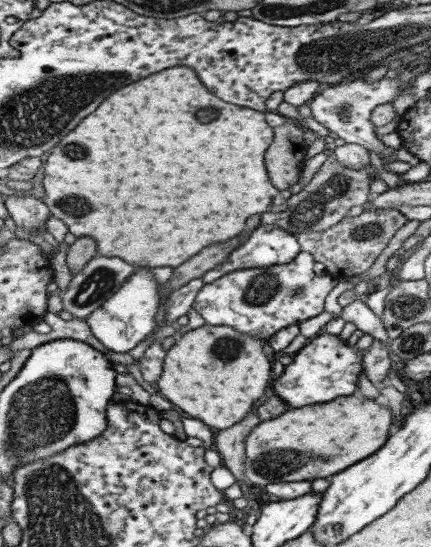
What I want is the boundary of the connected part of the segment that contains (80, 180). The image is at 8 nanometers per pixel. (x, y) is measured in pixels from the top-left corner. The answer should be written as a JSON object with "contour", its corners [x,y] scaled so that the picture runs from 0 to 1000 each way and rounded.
{"contour":[[[397,122],[383,130],[369,130],[360,137],[346,137],[327,148],[313,148],[309,155],[290,155],[285,163],[258,170],[239,188],[206,207],[183,229],[151,247],[118,276],[102,296],[100,331],[100,362],[95,367],[111,378],[116,393],[132,397],[144,404],[160,426],[179,433],[211,433],[225,448],[223,463],[239,470],[274,470],[290,473],[295,481],[313,488],[411,488],[420,484],[434,470],[452,466],[480,448],[527,441],[564,422],[568,400],[592,389],[615,389],[624,386],[629,375],[643,375],[638,386],[654,380],[659,364],[652,349],[638,346],[615,316],[610,302],[610,283],[619,265],[631,260],[633,238],[615,221],[610,207],[596,207],[592,199],[564,199],[550,192],[531,192],[494,177],[490,170],[476,166],[476,159],[462,152],[452,133],[434,122]]]}

